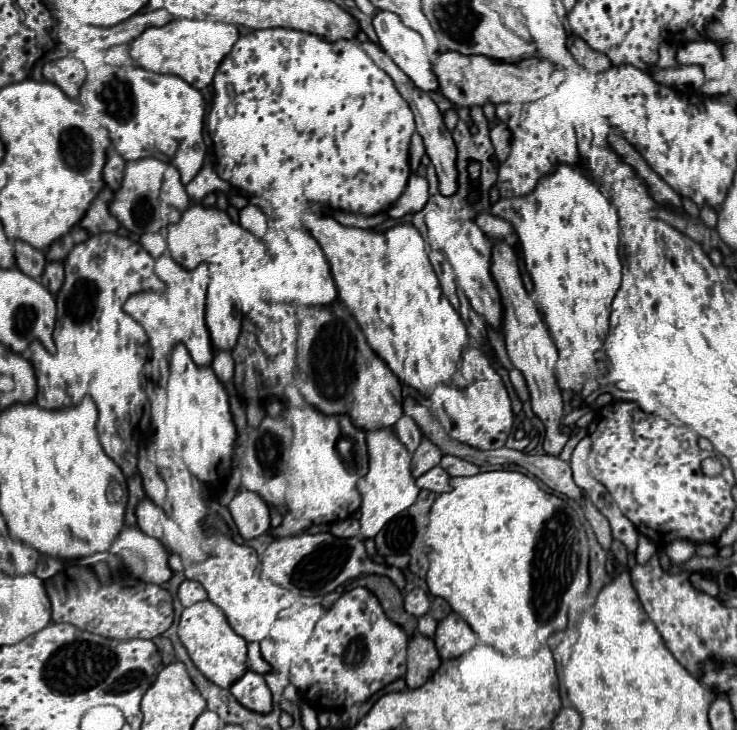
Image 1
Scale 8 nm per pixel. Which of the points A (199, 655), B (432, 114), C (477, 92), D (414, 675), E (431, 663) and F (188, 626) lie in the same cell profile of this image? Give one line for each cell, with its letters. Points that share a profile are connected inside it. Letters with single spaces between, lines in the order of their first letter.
A F
B
C
D E

